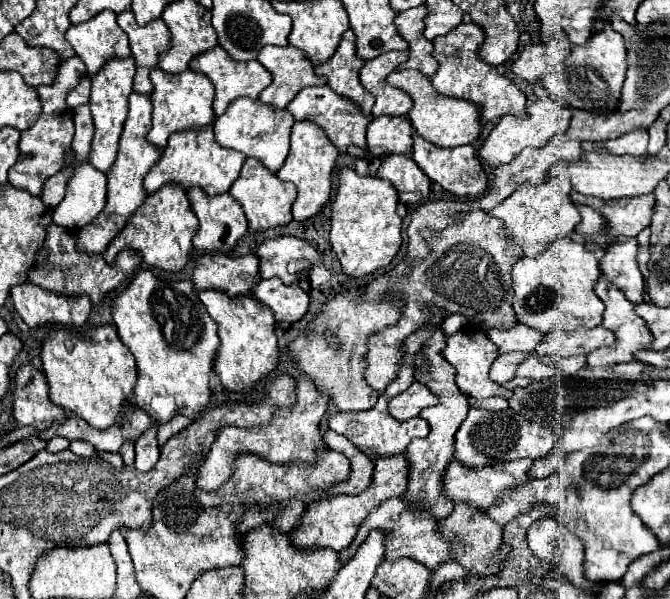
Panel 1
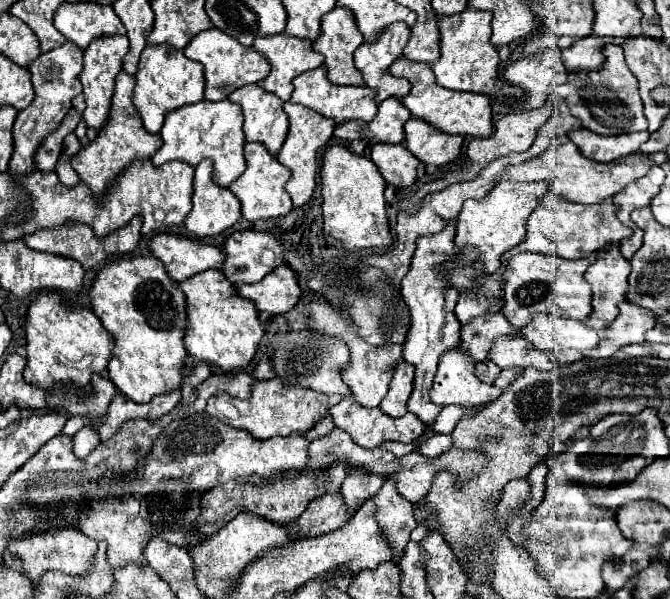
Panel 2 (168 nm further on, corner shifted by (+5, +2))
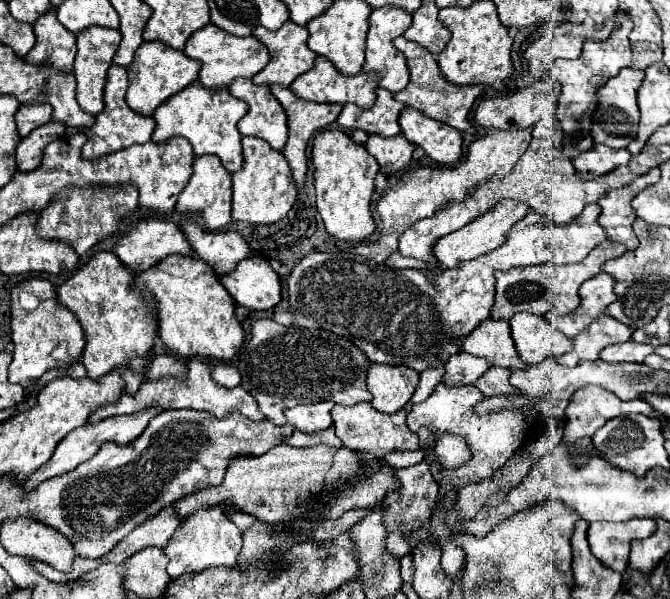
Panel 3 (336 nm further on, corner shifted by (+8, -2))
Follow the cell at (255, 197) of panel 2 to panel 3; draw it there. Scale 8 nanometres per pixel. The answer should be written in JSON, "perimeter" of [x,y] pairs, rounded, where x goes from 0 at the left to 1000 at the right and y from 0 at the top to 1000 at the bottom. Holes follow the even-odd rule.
{"perimeter":[[[364,227],[361,250],[364,250],[361,284],[355,284],[346,294],[349,304],[346,364],[373,374],[406,374],[427,364],[436,341],[442,337],[442,304],[436,297],[424,257],[409,250],[397,234],[382,227]]]}

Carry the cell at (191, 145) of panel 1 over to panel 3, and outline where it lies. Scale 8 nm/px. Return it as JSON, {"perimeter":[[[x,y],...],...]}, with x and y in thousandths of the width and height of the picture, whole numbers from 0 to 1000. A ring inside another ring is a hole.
{"perimeter":[[[287,137],[275,150],[263,154],[251,170],[242,170],[233,187],[233,217],[227,224],[227,237],[248,237],[260,227],[278,227],[290,247],[290,257],[319,257],[328,264],[331,277],[346,290],[361,280],[361,244],[352,207],[358,197],[370,190],[370,174],[364,167],[349,164],[337,147],[313,150],[296,137]]]}

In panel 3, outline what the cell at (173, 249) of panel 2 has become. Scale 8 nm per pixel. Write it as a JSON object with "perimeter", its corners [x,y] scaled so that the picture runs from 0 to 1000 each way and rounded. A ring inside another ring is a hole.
{"perimeter":[[[221,364],[221,367],[209,367],[197,374],[191,391],[185,391],[176,401],[176,407],[170,407],[167,421],[176,427],[176,434],[188,447],[200,454],[200,451],[221,451],[224,444],[239,437],[245,424],[281,424],[284,427],[287,414],[263,374],[257,374],[254,367],[242,367],[242,364]]]}

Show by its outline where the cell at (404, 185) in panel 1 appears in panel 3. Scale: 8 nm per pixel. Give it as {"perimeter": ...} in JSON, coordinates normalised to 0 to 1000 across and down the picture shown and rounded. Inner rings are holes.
{"perimeter":[[[552,224],[546,250],[561,264],[573,290],[588,290],[609,280],[618,240],[609,237],[600,224],[594,224],[591,230],[561,230],[561,224]]]}

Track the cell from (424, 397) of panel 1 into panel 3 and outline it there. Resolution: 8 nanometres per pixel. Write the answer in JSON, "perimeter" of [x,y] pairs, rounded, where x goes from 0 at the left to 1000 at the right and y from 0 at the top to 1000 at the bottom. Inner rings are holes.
{"perimeter":[[[552,608],[549,651],[555,654],[555,678],[573,691],[588,691],[615,664],[624,648],[624,621],[609,611]]]}

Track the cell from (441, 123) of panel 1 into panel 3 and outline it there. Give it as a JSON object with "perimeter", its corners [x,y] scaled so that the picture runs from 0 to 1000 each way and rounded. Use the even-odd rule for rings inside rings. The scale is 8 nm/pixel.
{"perimeter":[[[594,60],[588,67],[588,77],[606,93],[606,104],[609,104],[609,114],[612,114],[612,137],[603,150],[591,154],[588,164],[606,177],[615,177],[621,184],[627,184],[630,190],[654,200],[654,204],[663,204],[687,220],[699,220],[699,224],[707,224],[710,217],[704,214],[701,200],[699,200],[699,190],[704,184],[704,174],[707,167],[719,157],[722,150],[722,140],[710,140],[710,144],[675,144],[675,137],[669,137],[663,130],[663,124],[657,124],[657,110],[654,104],[648,100],[645,90],[639,90],[630,77],[624,77],[621,70],[612,70],[606,67],[603,60]]]}

